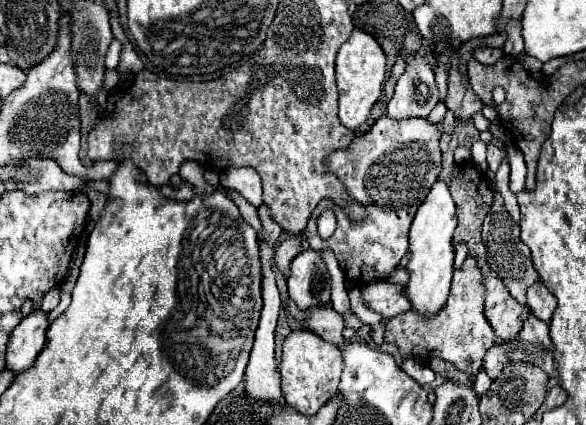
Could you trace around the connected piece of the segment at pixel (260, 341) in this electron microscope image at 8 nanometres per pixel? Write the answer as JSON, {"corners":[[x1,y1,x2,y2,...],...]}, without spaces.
{"corners":[[261,245,261,261,265,263,265,283,263,283,263,311,261,311,261,319,259,319,259,327,255,333,255,345,251,349,251,357,247,363,247,371,245,371,245,393,249,397,261,397,261,399,269,399,269,401,277,401,277,403,285,403,283,395,281,395,281,387,279,387,279,371,275,365,275,327,277,327,277,315,281,309,281,301,279,301,279,291,275,285,275,277,271,273,271,255,273,249]]}

